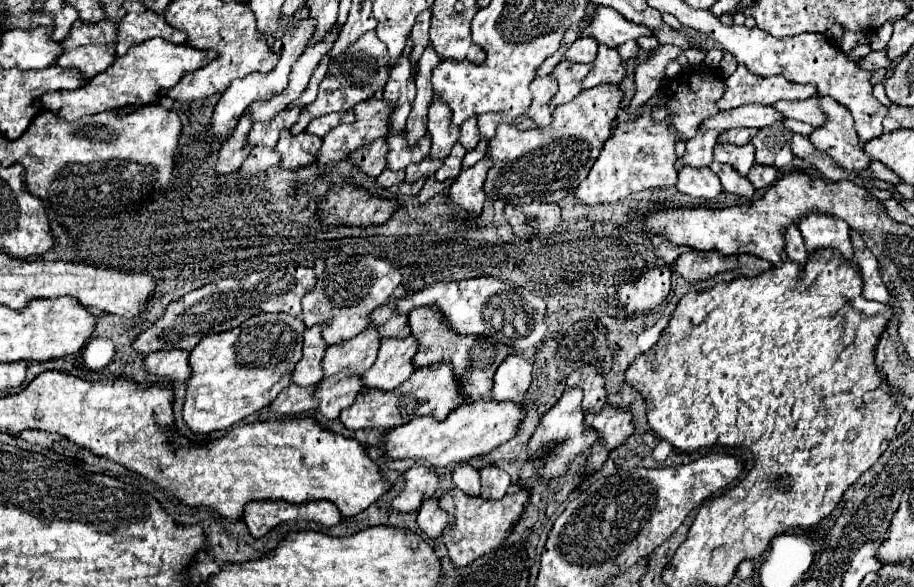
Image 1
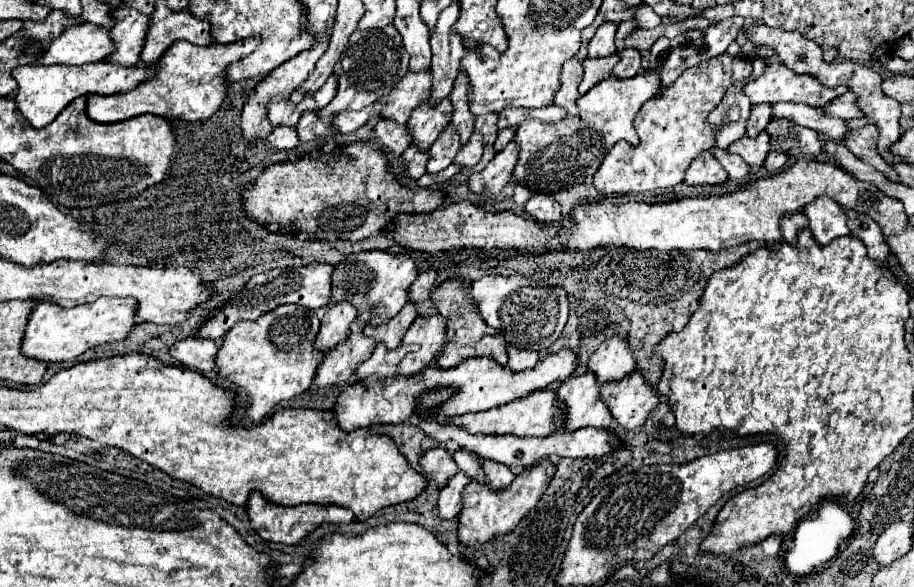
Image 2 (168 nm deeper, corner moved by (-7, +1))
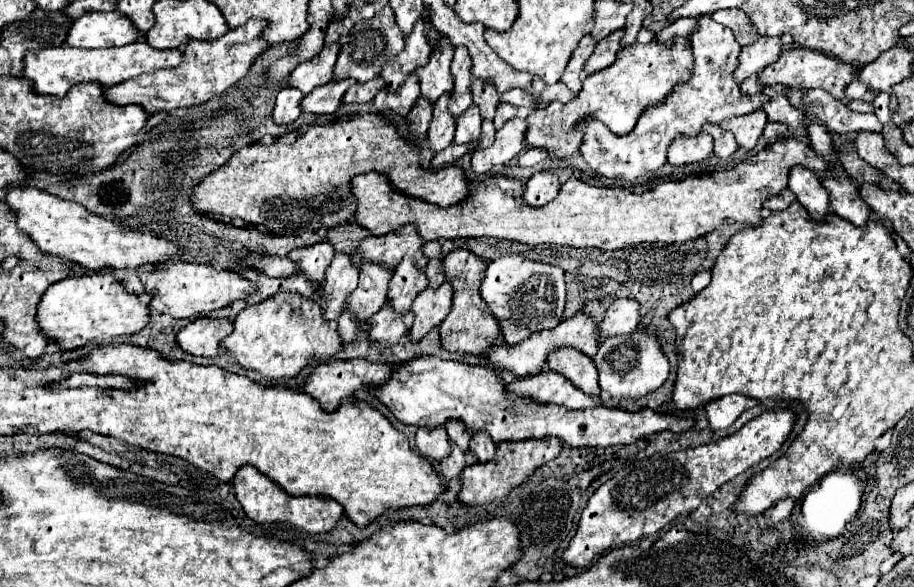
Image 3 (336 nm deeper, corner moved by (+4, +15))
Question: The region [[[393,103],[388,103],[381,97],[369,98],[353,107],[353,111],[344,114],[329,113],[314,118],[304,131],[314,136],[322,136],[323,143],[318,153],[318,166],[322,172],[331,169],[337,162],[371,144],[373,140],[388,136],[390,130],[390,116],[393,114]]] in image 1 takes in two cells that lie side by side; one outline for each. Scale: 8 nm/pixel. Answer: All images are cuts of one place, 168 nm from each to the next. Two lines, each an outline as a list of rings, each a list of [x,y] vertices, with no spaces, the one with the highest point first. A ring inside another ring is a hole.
[[[381,97],[369,98],[353,107],[356,114],[355,122],[340,124],[333,131],[323,137],[323,143],[318,153],[318,166],[322,172],[331,169],[337,162],[351,155],[351,152],[360,150],[371,144],[373,140],[388,136],[390,130],[390,116],[393,114],[393,103],[388,103]]]
[[[348,111],[344,114],[329,113],[328,115],[314,118],[314,120],[309,123],[308,128],[304,131],[307,133],[312,133],[314,136],[324,137],[328,132],[333,131],[333,129],[340,124],[353,123],[355,122],[355,119],[356,114],[353,113],[353,111]]]

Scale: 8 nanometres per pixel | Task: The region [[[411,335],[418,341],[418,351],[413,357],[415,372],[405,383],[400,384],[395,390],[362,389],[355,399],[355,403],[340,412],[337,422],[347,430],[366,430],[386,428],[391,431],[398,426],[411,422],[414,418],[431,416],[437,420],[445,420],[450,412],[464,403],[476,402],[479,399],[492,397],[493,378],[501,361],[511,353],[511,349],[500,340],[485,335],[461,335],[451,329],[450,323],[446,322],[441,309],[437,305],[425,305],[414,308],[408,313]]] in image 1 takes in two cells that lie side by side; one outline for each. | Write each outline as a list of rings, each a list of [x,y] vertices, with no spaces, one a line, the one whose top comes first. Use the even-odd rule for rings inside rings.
[[[425,305],[414,308],[408,313],[411,335],[418,341],[418,351],[413,357],[415,369],[438,363],[453,364],[454,374],[463,393],[470,396],[470,401],[490,399],[492,397],[493,378],[501,361],[511,353],[511,349],[500,340],[485,335],[461,335],[451,329],[441,309],[437,305]]]
[[[438,363],[415,369],[409,380],[395,390],[362,389],[355,403],[340,412],[337,422],[352,431],[381,427],[391,431],[414,418],[431,416],[440,421],[445,420],[450,412],[464,403],[470,403],[470,396],[460,389],[453,364]]]

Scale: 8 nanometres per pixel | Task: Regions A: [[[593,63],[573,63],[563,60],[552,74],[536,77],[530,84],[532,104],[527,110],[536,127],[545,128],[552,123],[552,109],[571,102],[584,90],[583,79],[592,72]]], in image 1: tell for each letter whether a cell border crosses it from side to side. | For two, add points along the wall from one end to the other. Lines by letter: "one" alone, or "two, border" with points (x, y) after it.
A: two, border (552, 74), (557, 82), (557, 90), (550, 103), (552, 108)

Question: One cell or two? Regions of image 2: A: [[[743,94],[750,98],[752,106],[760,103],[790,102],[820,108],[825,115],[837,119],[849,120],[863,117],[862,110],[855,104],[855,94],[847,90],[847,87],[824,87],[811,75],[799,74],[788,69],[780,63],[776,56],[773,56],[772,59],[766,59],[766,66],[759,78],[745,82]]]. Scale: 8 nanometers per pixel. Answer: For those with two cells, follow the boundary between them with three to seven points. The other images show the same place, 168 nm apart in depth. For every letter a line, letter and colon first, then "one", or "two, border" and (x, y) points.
A: two, border (847, 92), (839, 94), (826, 105), (819, 107)

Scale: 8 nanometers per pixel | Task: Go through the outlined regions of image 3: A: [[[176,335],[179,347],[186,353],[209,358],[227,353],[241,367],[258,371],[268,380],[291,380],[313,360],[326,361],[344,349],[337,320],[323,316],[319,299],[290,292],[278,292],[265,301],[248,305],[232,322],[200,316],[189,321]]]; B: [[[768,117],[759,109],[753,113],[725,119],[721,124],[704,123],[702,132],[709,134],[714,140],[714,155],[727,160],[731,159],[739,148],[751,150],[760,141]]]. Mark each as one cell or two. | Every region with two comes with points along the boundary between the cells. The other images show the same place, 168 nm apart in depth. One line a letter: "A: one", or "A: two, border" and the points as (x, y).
A: two, border (232, 322), (232, 331), (220, 343), (225, 352)
B: two, border (719, 125), (734, 136), (738, 146)

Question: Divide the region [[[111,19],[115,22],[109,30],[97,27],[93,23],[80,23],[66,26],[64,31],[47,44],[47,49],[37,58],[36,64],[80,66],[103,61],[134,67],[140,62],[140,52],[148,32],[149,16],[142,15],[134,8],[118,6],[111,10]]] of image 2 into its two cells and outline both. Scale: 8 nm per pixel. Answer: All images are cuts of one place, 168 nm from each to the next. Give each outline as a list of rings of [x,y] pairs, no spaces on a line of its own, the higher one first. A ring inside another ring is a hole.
[[[118,6],[111,10],[111,19],[115,22],[109,29],[114,50],[103,62],[134,67],[140,62],[140,52],[148,32],[149,16],[142,15],[134,8]]]
[[[83,22],[66,26],[59,37],[47,44],[36,64],[80,66],[103,61],[112,50],[109,30]]]

